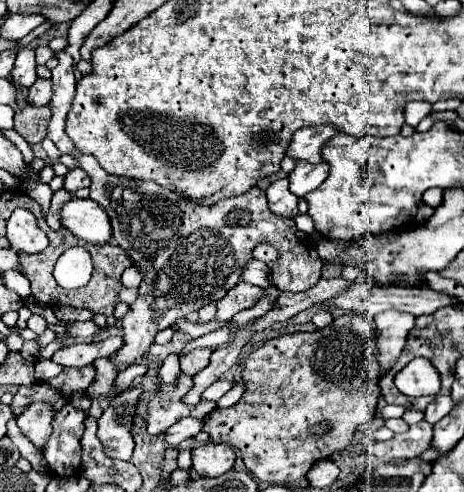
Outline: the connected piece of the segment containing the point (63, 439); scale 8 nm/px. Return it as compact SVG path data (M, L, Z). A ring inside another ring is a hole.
M69 402L63 406L61 412L55 414L53 432L51 432L49 442L45 444L45 450L43 450L43 458L47 462L47 468L55 476L73 476L79 470L79 464L81 464L81 436L83 436L83 430L85 430L83 422L85 422L83 410L73 408Z

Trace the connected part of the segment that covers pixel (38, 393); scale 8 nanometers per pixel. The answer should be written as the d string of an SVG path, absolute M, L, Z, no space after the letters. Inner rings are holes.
M83 366L83 368L65 368L57 378L31 384L31 386L19 386L11 410L15 416L19 416L31 402L47 402L55 406L55 410L61 410L61 406L67 402L71 392L75 390L85 390L95 378L93 366Z

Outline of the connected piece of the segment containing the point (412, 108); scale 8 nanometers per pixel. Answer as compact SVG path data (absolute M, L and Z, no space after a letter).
M409 102L407 108L405 108L405 122L415 128L429 114L431 114L429 102Z

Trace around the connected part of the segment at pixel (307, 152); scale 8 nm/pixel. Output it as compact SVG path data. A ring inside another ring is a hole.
M307 126L297 130L293 134L293 142L289 144L289 150L285 152L293 160L305 160L305 162L321 162L321 146L333 136L337 130L333 126Z

